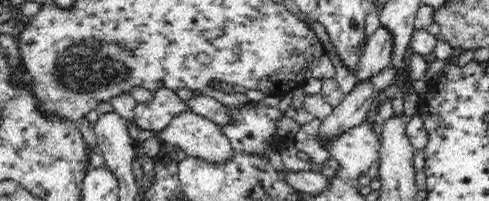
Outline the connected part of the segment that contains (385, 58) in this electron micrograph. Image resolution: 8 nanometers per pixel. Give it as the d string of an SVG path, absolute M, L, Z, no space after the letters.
M379 27L369 38L355 66L355 86L368 81L373 75L391 67L391 44L393 37L385 28Z

